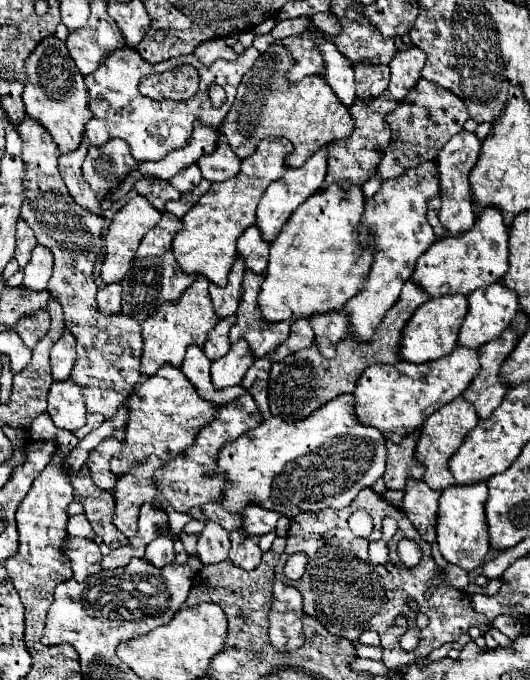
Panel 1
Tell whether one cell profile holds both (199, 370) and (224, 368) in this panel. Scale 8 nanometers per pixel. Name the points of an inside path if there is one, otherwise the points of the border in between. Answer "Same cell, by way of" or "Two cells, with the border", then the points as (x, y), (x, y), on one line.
Two cells, with the border (212, 362), (210, 368), (211, 383), (218, 390), (223, 390), (227, 389), (228, 387), (242, 385)

